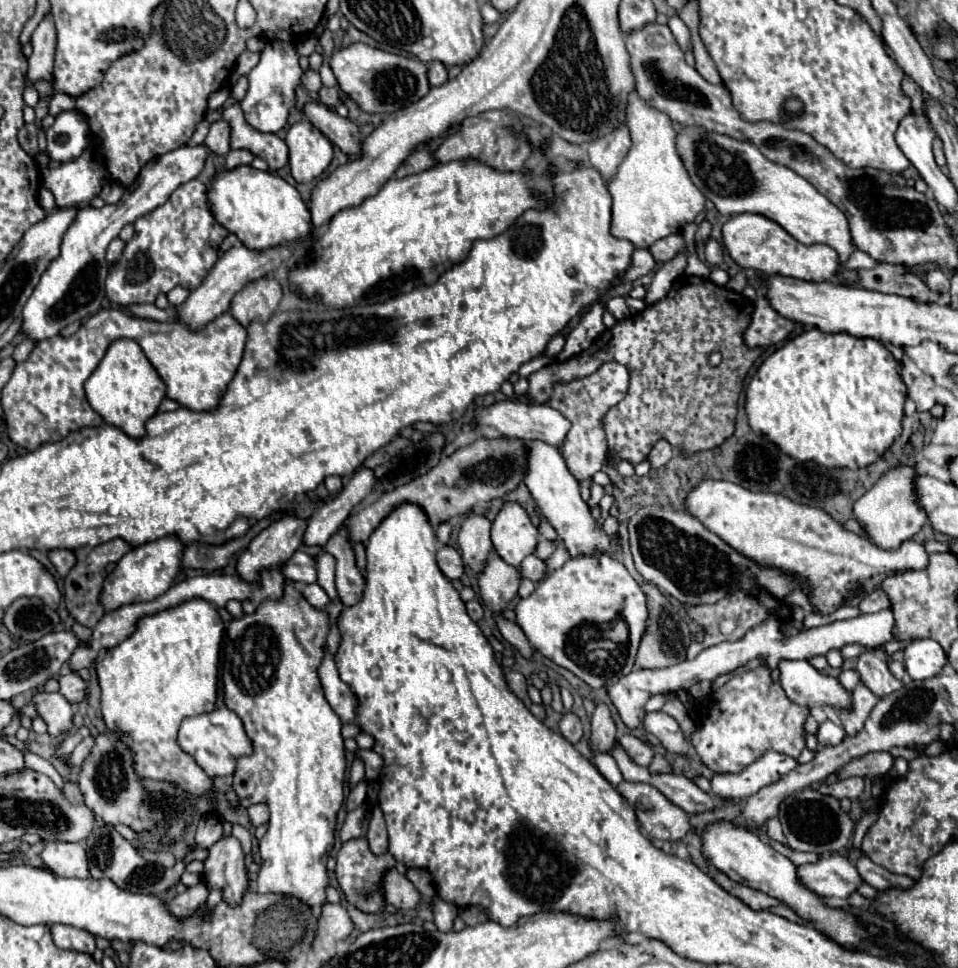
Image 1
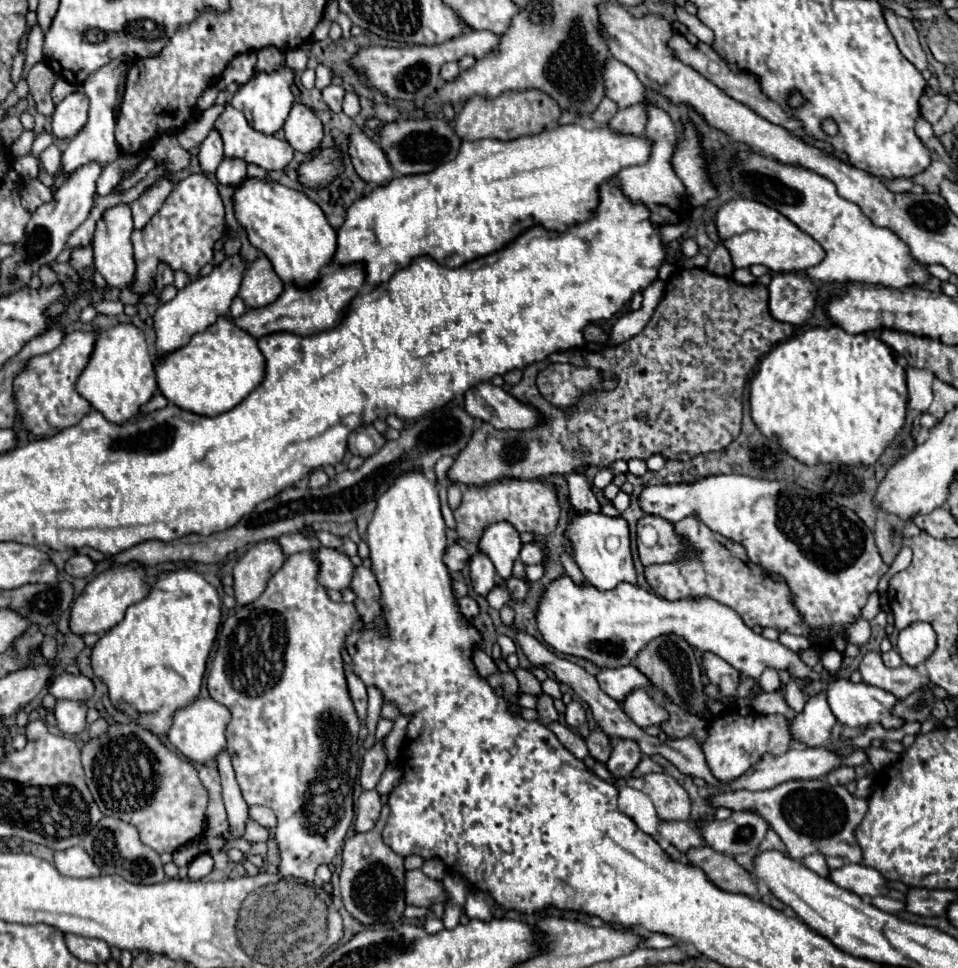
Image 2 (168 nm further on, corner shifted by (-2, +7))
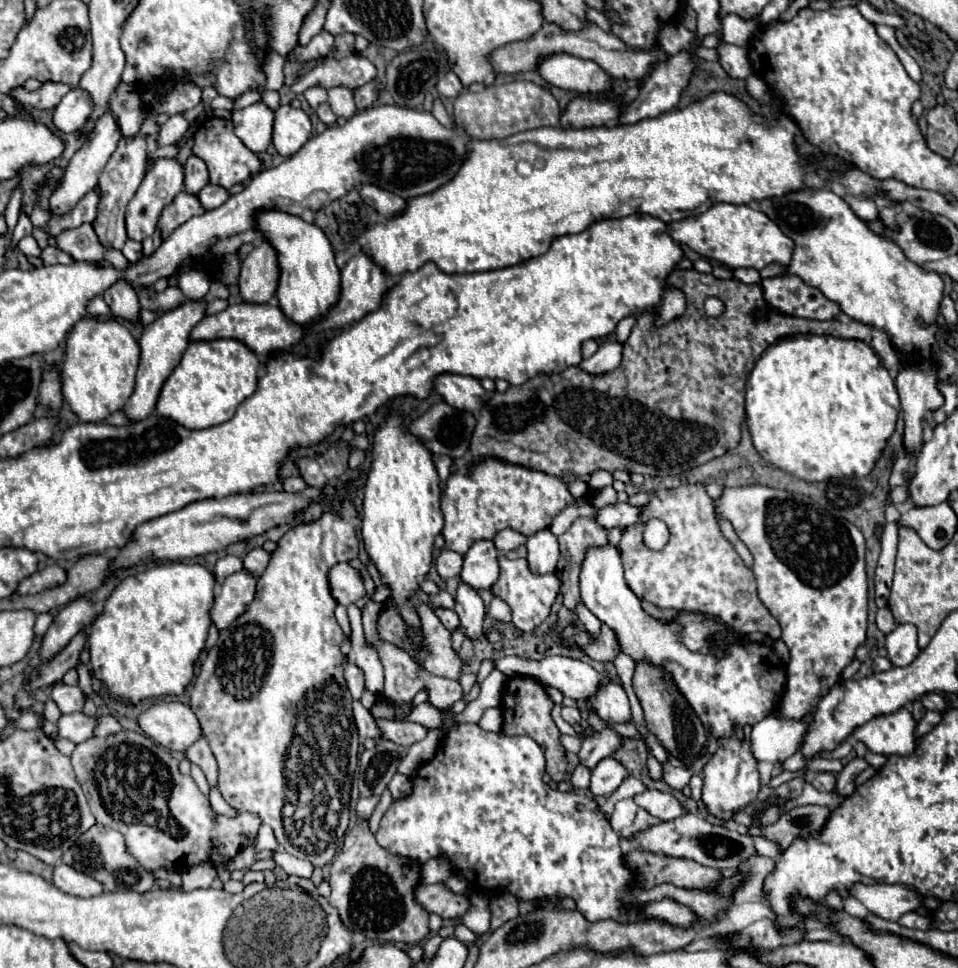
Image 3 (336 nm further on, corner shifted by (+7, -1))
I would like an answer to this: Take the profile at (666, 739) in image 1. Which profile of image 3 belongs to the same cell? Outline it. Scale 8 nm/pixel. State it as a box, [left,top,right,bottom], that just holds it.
[585,682,631,722]

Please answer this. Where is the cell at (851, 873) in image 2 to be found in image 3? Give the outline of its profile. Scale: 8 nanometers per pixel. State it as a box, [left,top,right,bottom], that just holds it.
[851,884,923,920]

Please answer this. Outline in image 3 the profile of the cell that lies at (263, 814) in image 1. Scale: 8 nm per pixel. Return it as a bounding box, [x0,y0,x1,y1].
[257,824,279,852]

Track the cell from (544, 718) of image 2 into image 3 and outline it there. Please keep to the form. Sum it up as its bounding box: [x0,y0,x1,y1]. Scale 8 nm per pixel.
[501,676,567,782]

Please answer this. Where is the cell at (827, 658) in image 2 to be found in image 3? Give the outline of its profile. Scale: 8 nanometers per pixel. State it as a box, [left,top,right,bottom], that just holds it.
[751,712,813,762]

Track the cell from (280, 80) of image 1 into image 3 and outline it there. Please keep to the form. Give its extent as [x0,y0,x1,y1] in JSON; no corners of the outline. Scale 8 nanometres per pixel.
[233,102,273,154]

